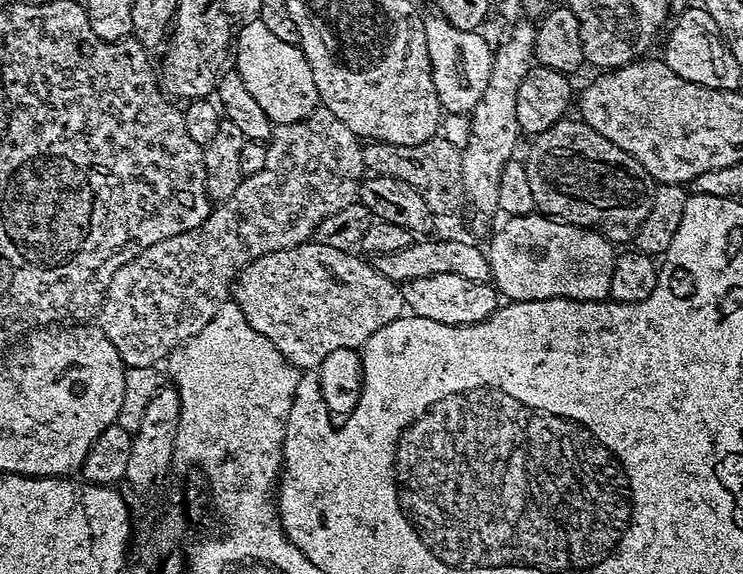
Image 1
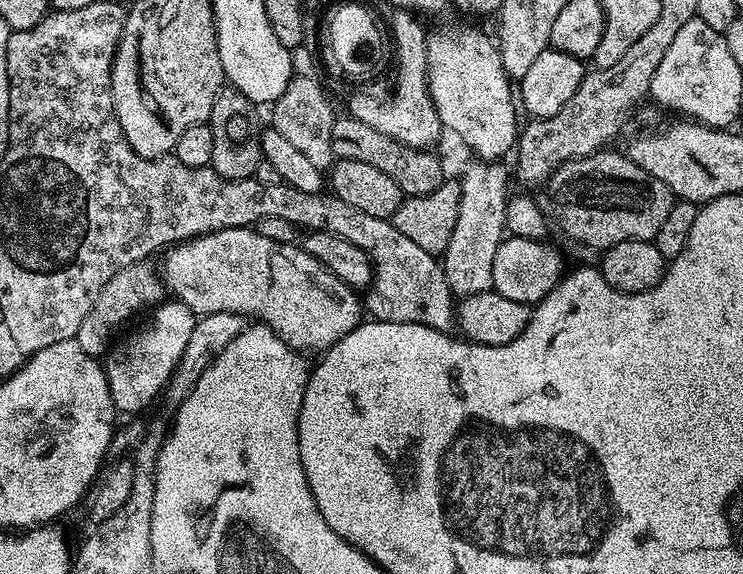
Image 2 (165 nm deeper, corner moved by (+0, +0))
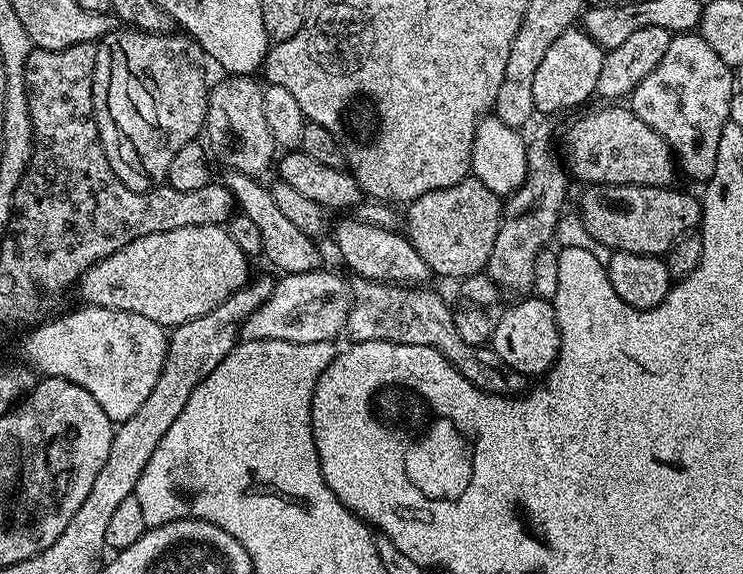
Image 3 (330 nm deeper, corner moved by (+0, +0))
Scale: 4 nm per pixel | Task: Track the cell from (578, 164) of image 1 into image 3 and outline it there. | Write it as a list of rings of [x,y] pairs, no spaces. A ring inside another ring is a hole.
[[[593,184],[583,189],[580,196],[580,220],[584,228],[601,244],[612,252],[629,252],[663,257],[676,240],[699,229],[702,204],[688,192],[679,192],[676,186],[655,188],[641,184]]]

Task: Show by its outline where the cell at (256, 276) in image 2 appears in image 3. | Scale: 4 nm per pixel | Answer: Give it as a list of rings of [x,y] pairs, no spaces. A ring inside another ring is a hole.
[[[219,224],[206,226],[182,226],[178,230],[166,230],[139,236],[122,250],[96,261],[84,271],[78,281],[80,296],[85,305],[93,304],[114,310],[126,310],[130,314],[142,314],[150,322],[158,322],[171,330],[178,324],[185,324],[202,314],[210,314],[214,306],[226,302],[230,294],[245,287],[250,279],[248,273],[250,258],[230,238],[227,227]]]

